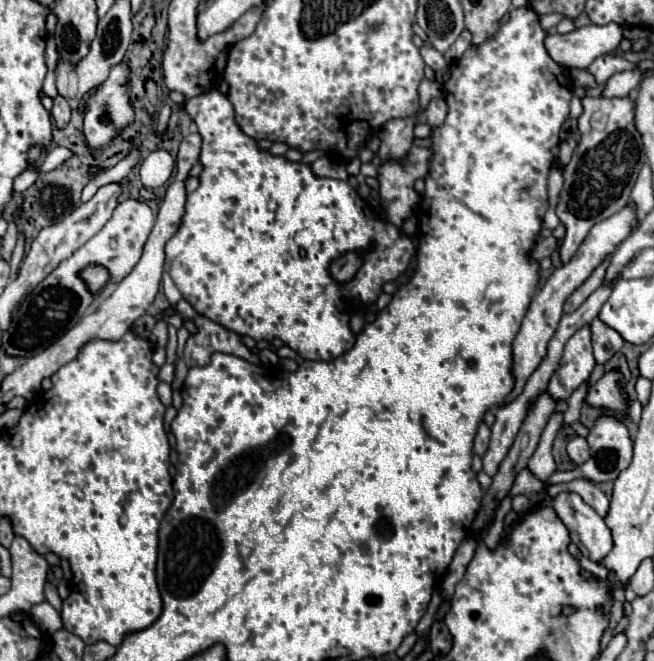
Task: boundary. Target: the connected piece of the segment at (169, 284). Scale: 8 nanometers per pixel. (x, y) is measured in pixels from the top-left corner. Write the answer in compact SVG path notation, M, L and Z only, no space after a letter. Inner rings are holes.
M164 273L164 277L162 277L162 287L164 287L164 293L166 293L166 297L168 297L168 301L172 303L172 307L182 299L182 293L178 291L178 287L174 285L174 281L172 281L172 277L168 275L168 273Z

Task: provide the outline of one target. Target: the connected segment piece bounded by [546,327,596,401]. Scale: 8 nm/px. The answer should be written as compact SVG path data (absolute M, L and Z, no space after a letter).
M582 327L568 339L558 371L554 371L546 393L554 401L566 401L592 375L594 365L596 361L590 345L590 327Z

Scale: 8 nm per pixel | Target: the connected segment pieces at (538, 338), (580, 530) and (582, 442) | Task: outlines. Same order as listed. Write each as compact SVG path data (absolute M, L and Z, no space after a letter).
M624 207L622 211L618 211L616 215L612 215L610 219L598 223L592 227L592 231L588 233L588 237L584 239L584 243L580 245L580 249L576 251L576 255L570 259L570 263L566 263L564 267L556 269L548 281L544 283L544 287L540 289L540 293L532 299L530 307L528 307L528 313L526 317L522 319L522 327L512 343L512 375L514 375L514 389L512 393L504 399L504 405L506 403L512 403L522 391L524 391L524 385L528 381L528 377L538 369L538 365L542 363L542 359L546 357L546 347L548 347L548 341L552 339L552 335L556 333L556 327L558 327L558 321L562 317L562 307L564 307L564 301L568 299L568 295L580 287L588 277L590 273L598 267L598 263L608 257L610 253L614 253L616 245L622 243L634 229L636 225L636 219L634 219L634 207Z
M572 491L558 493L552 499L552 509L570 531L572 543L576 543L588 559L598 561L608 555L612 549L610 529L606 527L604 519L582 501L580 495Z
M576 435L574 439L570 439L566 449L568 449L570 459L572 459L576 465L582 465L582 463L586 463L586 459L590 459L590 447L588 447L586 439L580 437L580 435Z

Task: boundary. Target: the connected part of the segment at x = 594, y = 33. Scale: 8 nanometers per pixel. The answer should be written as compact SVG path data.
M616 23L608 25L586 25L572 33L546 35L544 45L548 55L564 69L586 69L596 57L606 55L618 47L622 39L622 27Z

